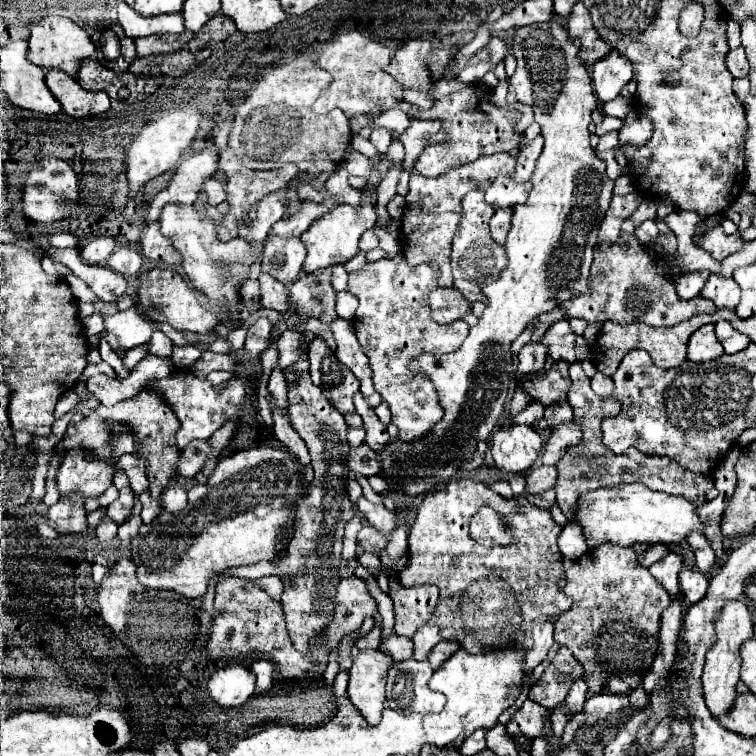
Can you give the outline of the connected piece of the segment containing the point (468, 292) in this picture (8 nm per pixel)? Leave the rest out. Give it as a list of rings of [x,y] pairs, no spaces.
[[[472,190],[462,200],[462,220],[454,232],[452,238],[452,270],[454,270],[454,286],[464,294],[466,300],[480,300],[486,302],[486,296],[482,294],[482,286],[488,280],[496,280],[504,266],[508,264],[506,252],[500,244],[496,244],[490,236],[488,220],[494,214],[494,208],[486,204],[482,190]]]

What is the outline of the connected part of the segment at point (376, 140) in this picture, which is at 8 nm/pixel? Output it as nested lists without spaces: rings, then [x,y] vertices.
[[[374,128],[370,135],[370,142],[378,150],[387,150],[392,142],[391,133],[385,128]]]

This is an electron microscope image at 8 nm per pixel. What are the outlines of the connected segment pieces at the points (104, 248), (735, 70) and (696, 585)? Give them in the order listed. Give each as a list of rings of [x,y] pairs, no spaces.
[[[94,238],[92,242],[84,244],[80,250],[80,256],[88,264],[102,264],[114,250],[114,240],[112,238]]]
[[[742,46],[728,52],[726,66],[728,66],[728,70],[734,78],[746,78],[748,76],[748,60],[746,60],[746,54],[744,54]]]
[[[684,566],[680,572],[680,588],[682,588],[686,602],[694,604],[704,598],[706,590],[708,590],[708,580],[700,572],[694,572]]]

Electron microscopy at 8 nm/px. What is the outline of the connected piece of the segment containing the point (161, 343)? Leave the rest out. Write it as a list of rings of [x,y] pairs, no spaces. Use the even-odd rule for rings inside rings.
[[[160,330],[154,332],[152,340],[150,340],[150,352],[172,352],[172,342],[166,334],[162,334]]]

